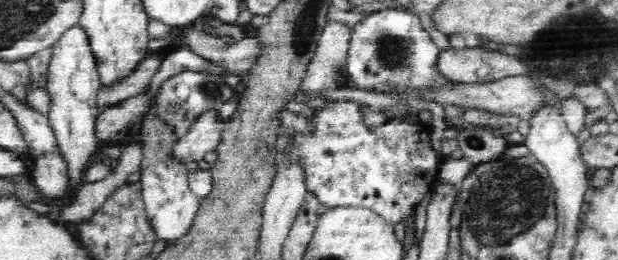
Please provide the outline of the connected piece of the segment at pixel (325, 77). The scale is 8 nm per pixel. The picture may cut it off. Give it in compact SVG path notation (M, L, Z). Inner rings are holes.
M329 21L321 31L312 62L308 65L301 89L306 94L317 95L324 88L337 88L333 81L333 69L346 57L352 33L345 21Z

